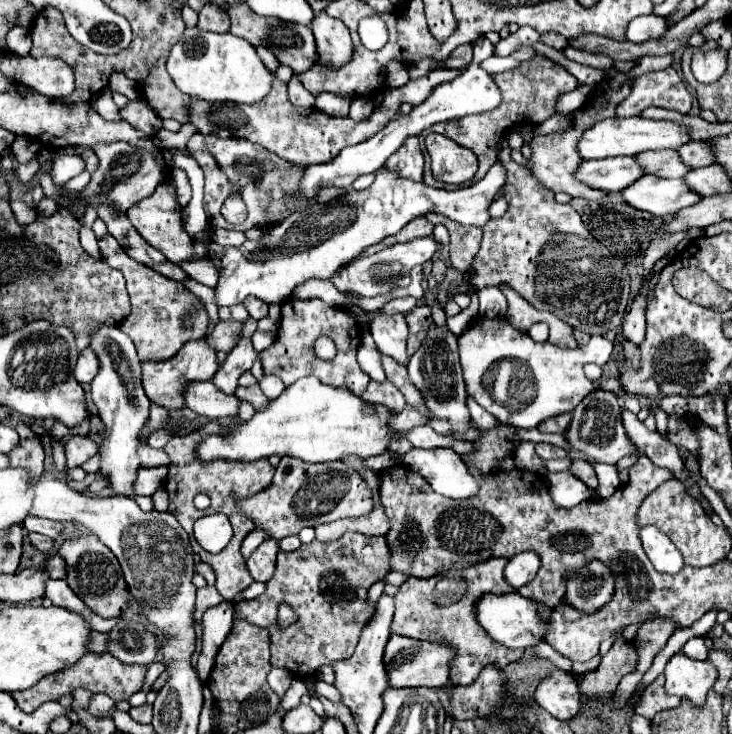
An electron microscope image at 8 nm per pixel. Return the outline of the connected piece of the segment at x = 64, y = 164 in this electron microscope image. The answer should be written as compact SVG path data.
M61 150L51 152L51 172L49 174L57 186L61 186L69 178L77 176L83 168L85 168L85 164L77 156L63 156Z

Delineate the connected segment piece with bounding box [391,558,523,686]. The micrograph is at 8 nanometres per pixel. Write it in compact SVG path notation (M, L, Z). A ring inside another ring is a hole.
M489 558L479 566L469 566L463 570L451 570L447 574L437 574L433 578L415 578L409 576L395 594L395 616L391 622L391 632L399 636L409 636L417 640L445 640L455 646L457 656L451 664L451 682L453 686L469 686L475 682L477 674L483 666L495 666L503 670L507 664L519 660L523 650L511 650L493 638L477 624L473 604L485 592L505 594L513 588L503 580L503 566L507 558ZM443 580L451 580L451 586L441 590L439 584Z

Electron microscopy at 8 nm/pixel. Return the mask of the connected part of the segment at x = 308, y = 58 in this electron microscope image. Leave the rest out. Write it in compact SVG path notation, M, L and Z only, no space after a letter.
M237 2L233 6L229 6L229 18L231 18L231 34L245 38L249 44L257 46L265 46L269 50L273 50L273 54L277 56L277 60L281 64L291 66L295 72L305 72L311 68L311 64L317 62L317 48L315 48L315 38L311 34L309 26L299 26L299 24L289 24L277 18L263 18L259 14L255 14L253 10L249 10L249 6L245 2Z

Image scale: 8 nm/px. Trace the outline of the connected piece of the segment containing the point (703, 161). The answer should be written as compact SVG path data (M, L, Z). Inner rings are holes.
M691 140L687 146L679 146L677 154L679 154L679 158L683 158L683 162L687 162L687 166L691 166L691 168L701 168L701 166L713 164L713 156L711 156L711 152L709 152L709 146L703 144L703 142Z

